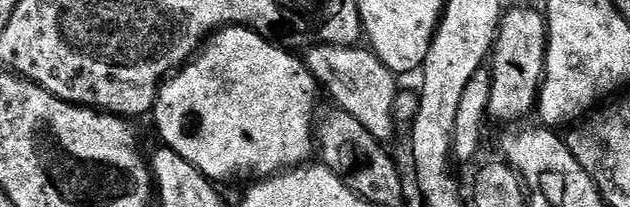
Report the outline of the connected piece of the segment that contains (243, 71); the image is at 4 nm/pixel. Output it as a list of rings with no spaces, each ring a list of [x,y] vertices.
[[[245,25],[220,29],[194,59],[159,86],[153,118],[163,136],[162,144],[181,155],[181,159],[193,163],[193,167],[202,171],[212,183],[231,181],[234,177],[266,179],[306,166],[312,160],[311,152],[314,154],[317,149],[317,137],[313,132],[317,125],[317,80],[310,68],[295,57],[298,56],[294,52]]]

